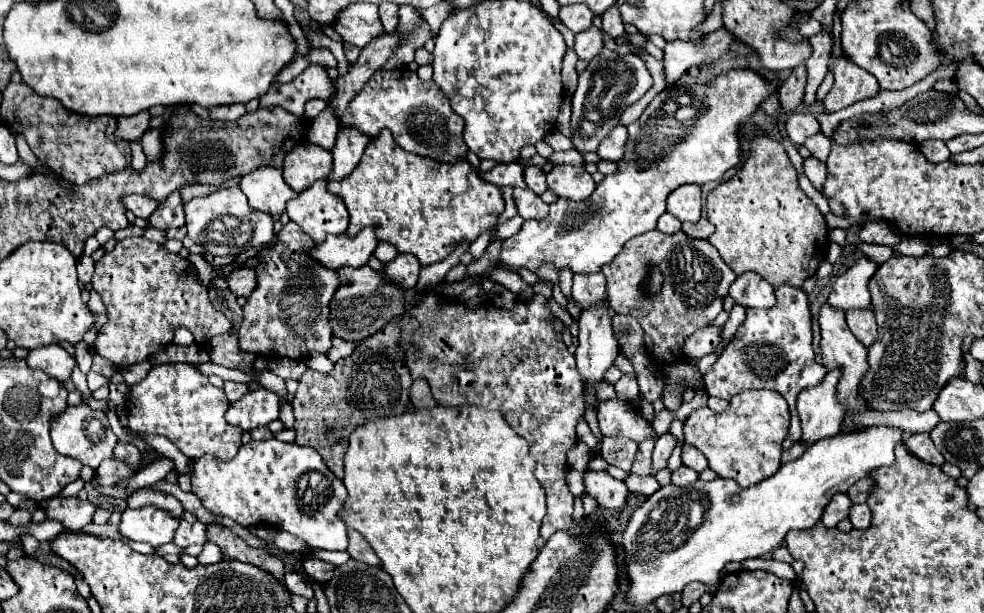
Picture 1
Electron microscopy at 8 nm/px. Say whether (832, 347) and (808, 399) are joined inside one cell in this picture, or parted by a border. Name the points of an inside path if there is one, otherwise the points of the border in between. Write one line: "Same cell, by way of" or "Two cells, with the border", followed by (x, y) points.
Two cells, with the border (829, 370), (832, 370), (833, 368), (841, 369), (842, 376), (840, 382), (838, 383), (837, 396), (838, 399), (846, 406), (847, 414)

